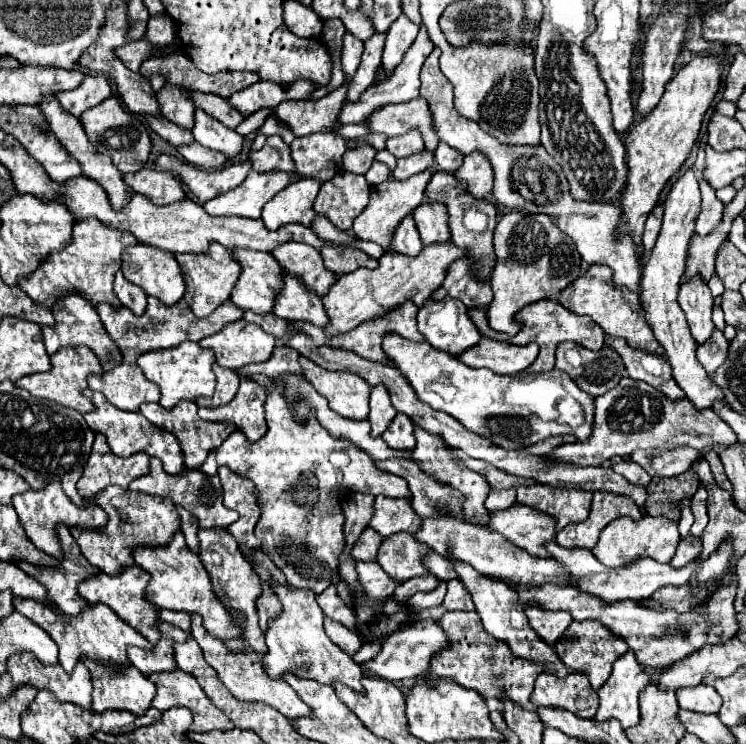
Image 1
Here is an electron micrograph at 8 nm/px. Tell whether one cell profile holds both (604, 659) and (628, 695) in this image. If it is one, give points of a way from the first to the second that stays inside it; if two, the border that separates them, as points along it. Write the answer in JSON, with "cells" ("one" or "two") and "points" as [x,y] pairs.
{"cells":"two","points":[[597,692],[604,686],[604,683],[606,683],[606,681],[610,678],[614,663],[622,655],[625,655],[630,650]]}

